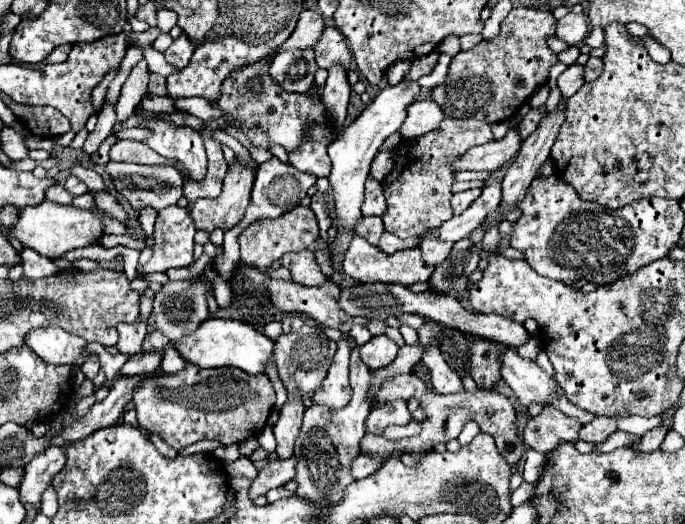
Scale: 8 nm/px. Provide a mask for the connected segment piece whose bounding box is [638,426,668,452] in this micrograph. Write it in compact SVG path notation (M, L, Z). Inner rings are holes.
M662 426L646 432L646 434L642 436L642 442L638 444L638 448L640 448L640 450L646 450L646 452L652 452L652 450L660 448L660 444L662 444L662 440L664 440L666 434L668 434L668 428L662 428Z

